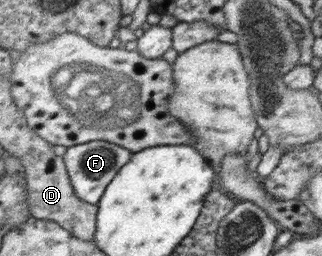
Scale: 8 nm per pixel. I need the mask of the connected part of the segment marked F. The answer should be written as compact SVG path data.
M102 140L73 145L64 153L63 160L74 193L86 203L97 205L111 179L118 170L132 157L129 148Z

